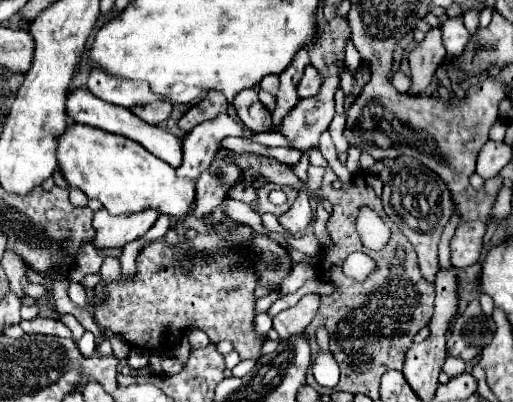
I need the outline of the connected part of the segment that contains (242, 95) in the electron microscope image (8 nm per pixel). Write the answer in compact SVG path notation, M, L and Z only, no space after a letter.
M254 90L238 92L238 96L232 100L232 106L236 108L236 112L244 120L244 124L250 126L250 130L266 132L270 128L270 124L272 124L270 112L262 106L262 102L258 100L258 94Z

